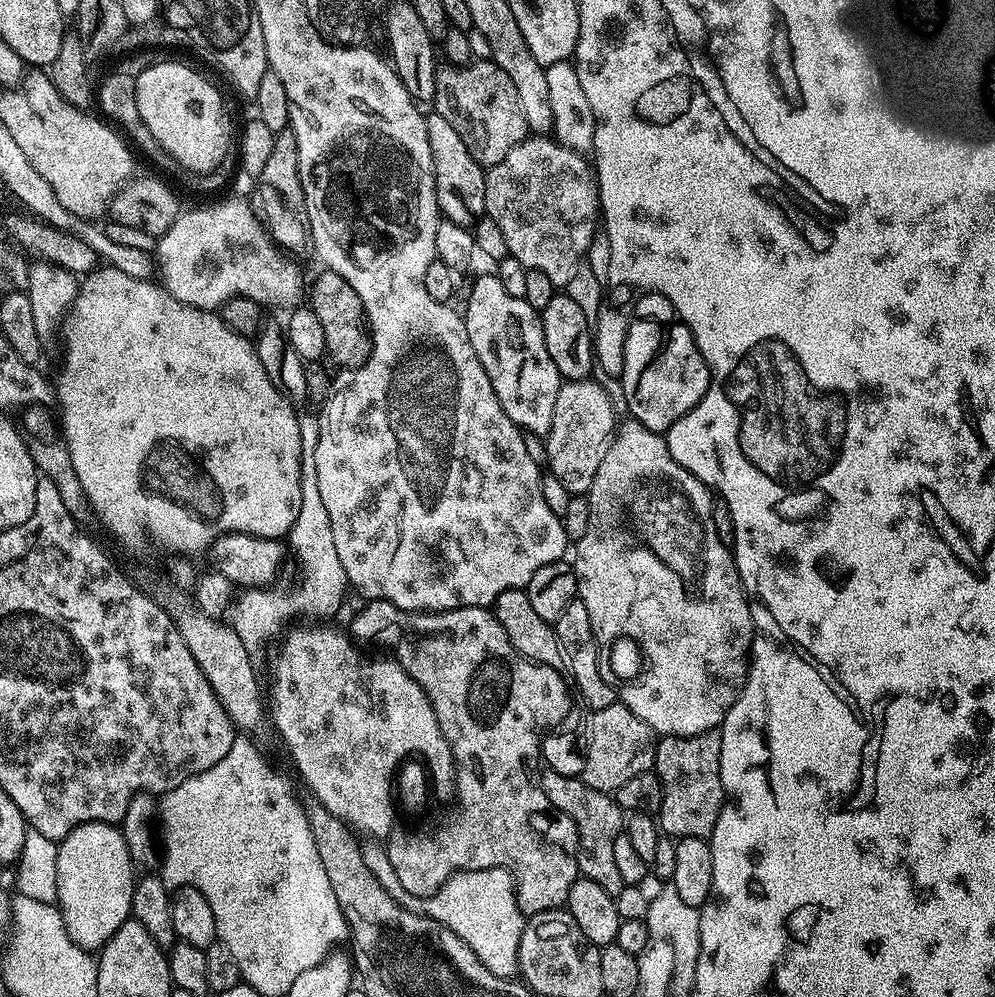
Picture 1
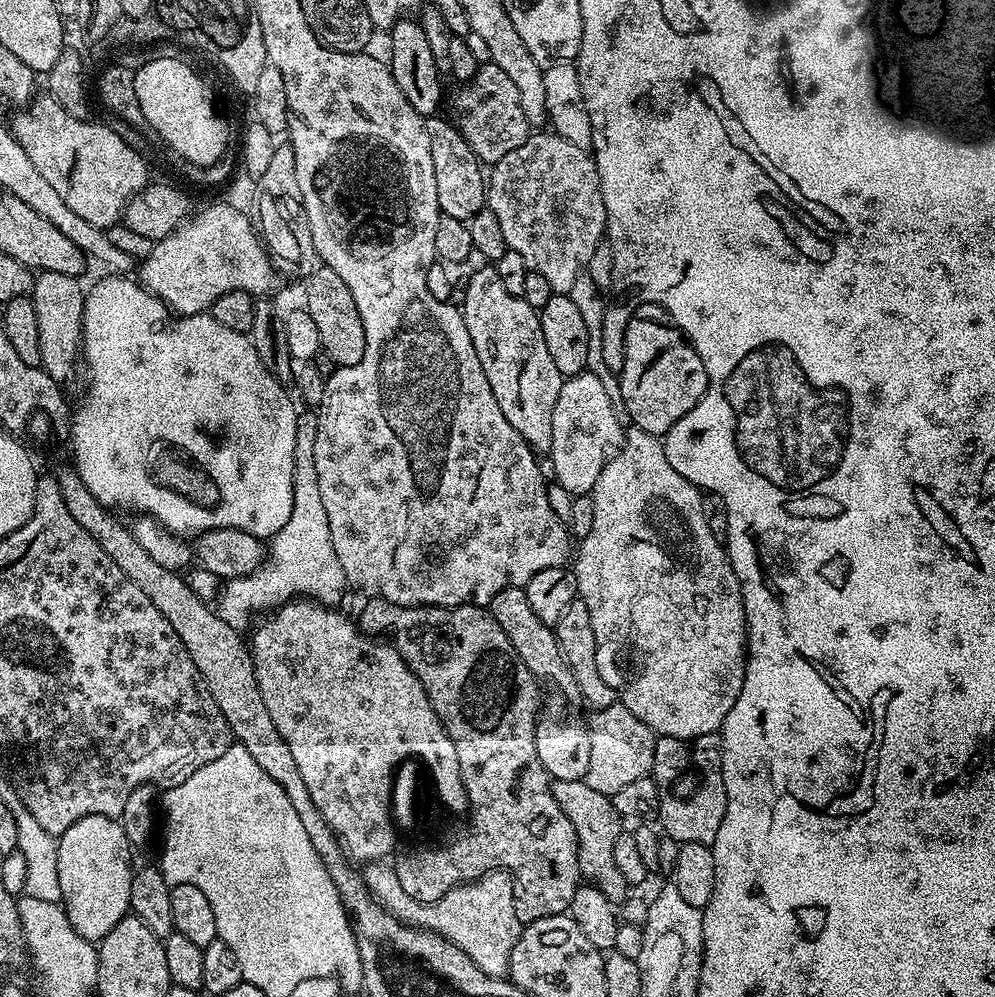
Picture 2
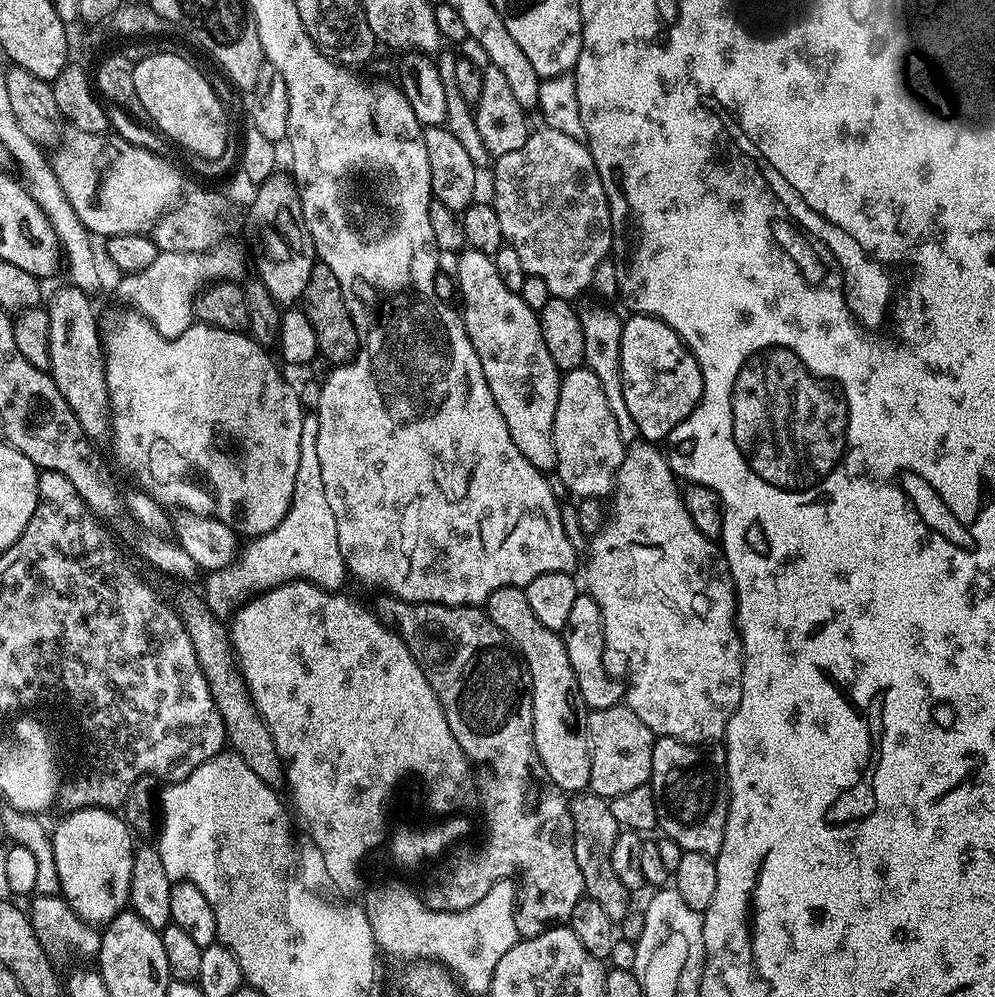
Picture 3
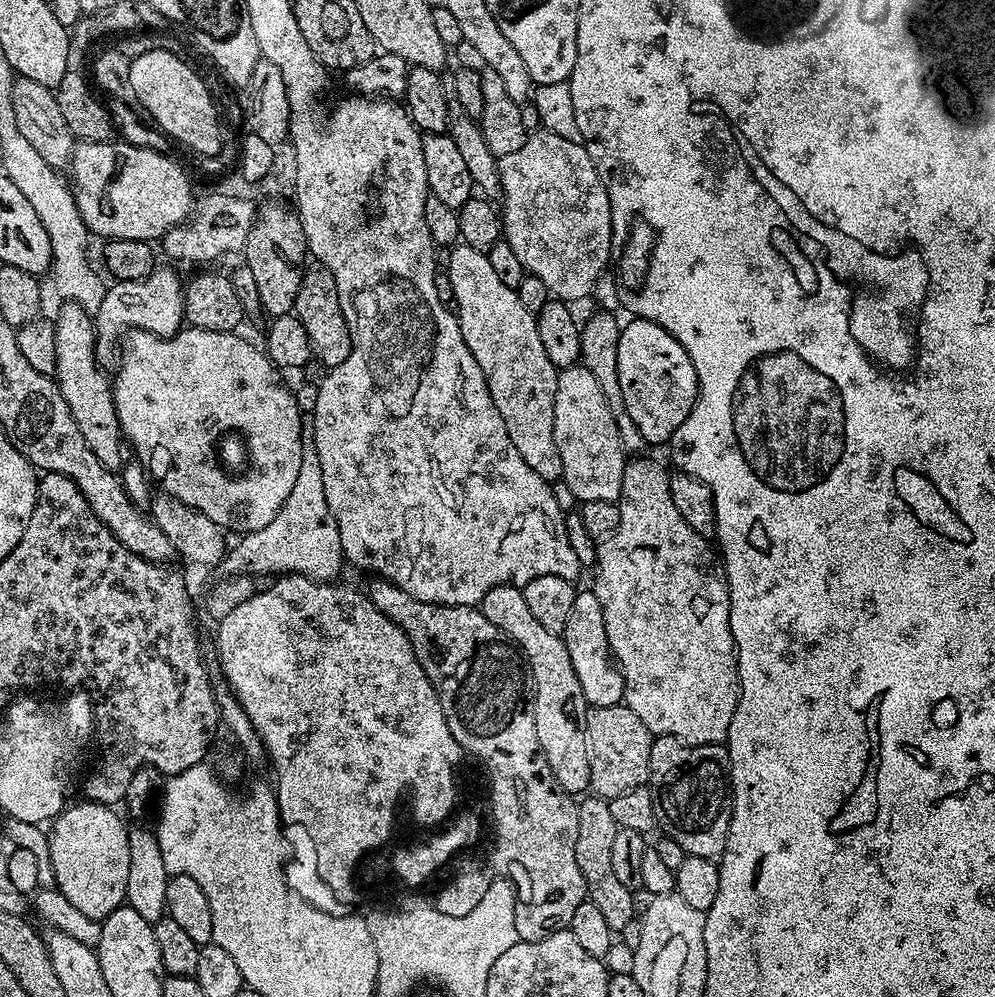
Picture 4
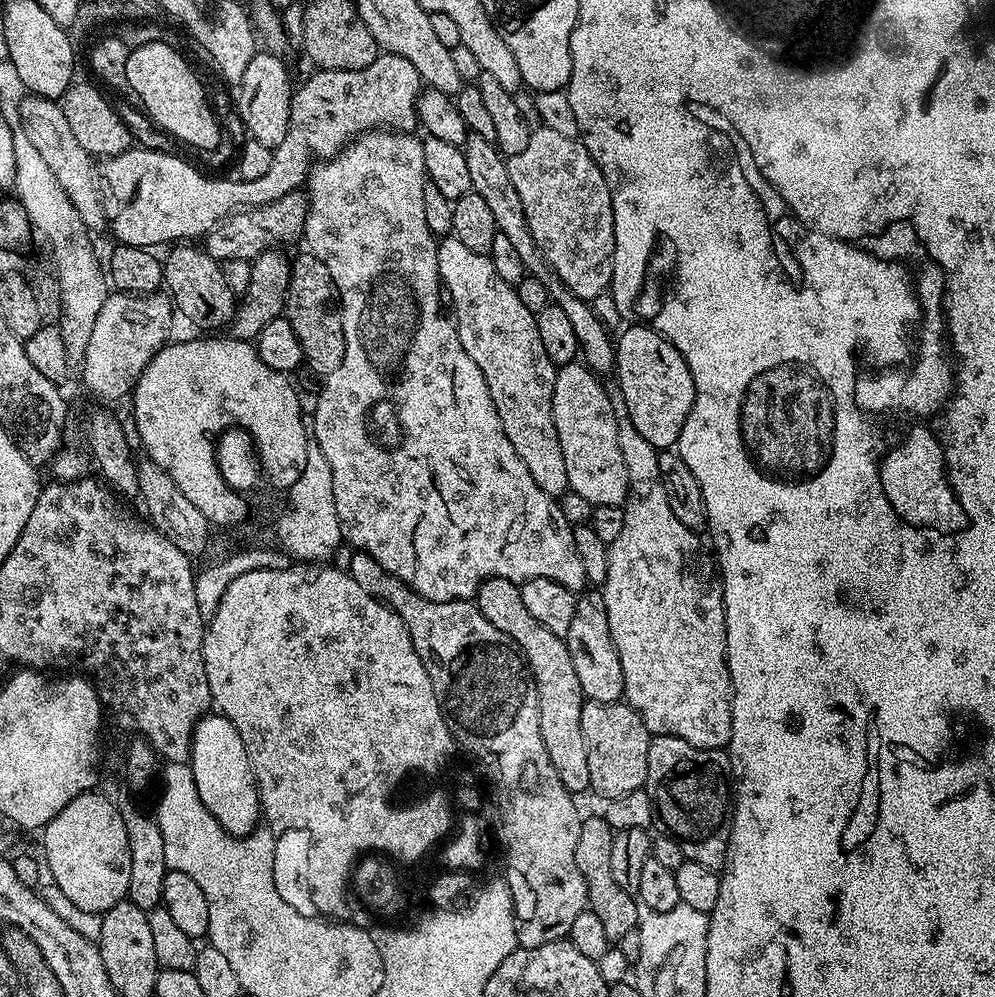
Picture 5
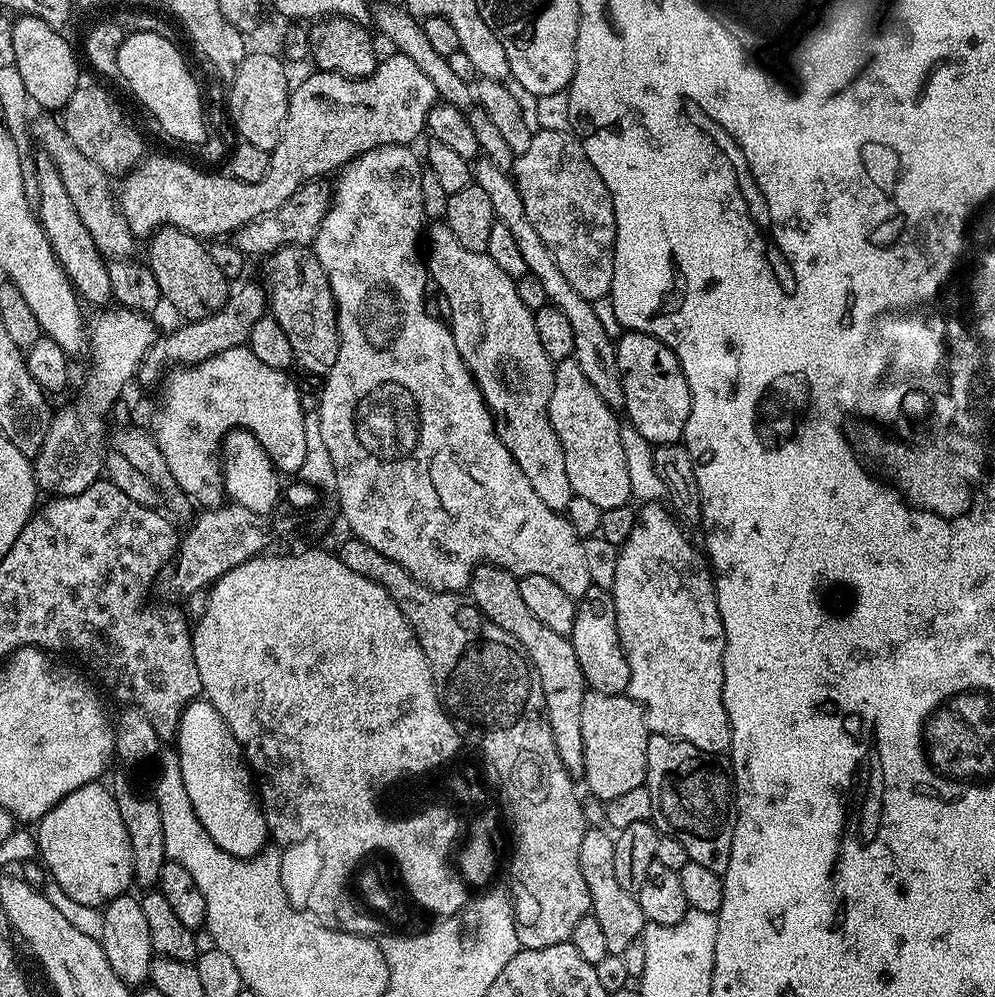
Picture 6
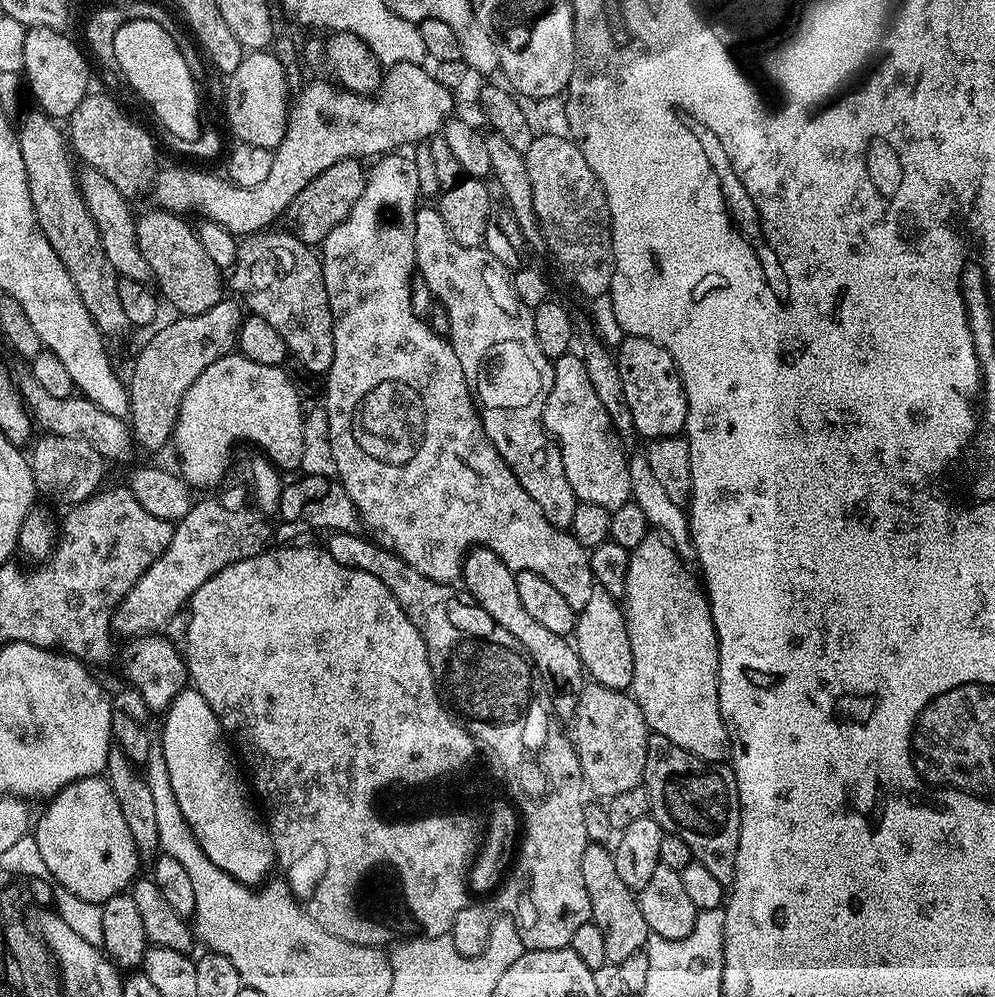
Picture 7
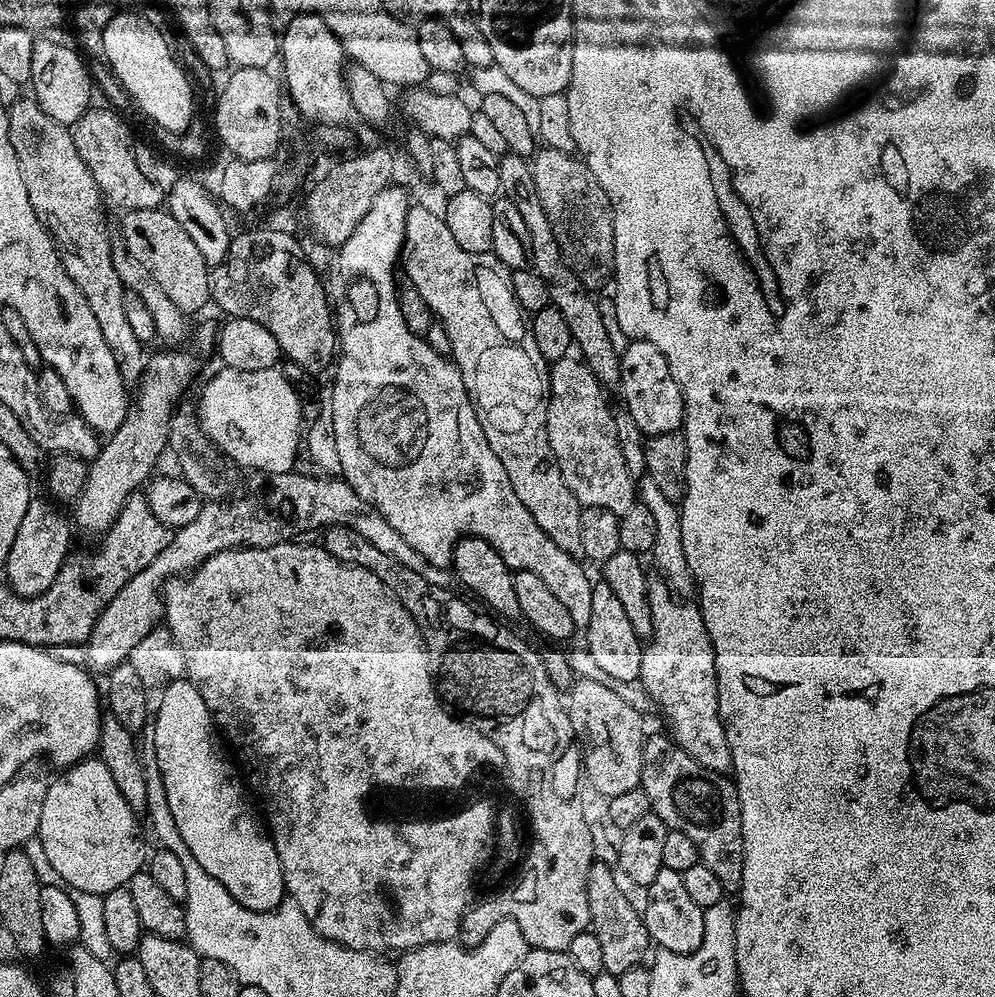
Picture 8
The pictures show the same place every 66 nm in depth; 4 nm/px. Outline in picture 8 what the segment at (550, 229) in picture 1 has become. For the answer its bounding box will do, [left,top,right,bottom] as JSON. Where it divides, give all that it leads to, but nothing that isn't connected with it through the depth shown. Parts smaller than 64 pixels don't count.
[531,147,616,290]

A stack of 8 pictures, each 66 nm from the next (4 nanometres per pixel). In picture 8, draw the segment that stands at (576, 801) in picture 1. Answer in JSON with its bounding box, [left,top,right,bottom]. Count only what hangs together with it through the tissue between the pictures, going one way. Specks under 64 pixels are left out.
[586,862,650,976]

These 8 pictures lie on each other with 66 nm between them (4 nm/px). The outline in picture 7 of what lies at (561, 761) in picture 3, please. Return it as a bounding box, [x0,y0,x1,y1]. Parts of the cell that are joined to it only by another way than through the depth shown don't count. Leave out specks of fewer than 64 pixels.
[460,548,586,718]

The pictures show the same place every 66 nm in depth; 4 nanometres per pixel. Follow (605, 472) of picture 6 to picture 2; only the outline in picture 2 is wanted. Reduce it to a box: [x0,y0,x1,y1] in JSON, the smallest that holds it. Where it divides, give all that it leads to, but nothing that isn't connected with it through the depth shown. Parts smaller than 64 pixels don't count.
[552,370,622,496]

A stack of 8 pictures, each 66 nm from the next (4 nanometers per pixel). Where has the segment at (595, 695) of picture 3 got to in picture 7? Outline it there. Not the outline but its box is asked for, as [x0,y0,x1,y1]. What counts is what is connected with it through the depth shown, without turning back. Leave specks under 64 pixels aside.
[574,587,634,692]

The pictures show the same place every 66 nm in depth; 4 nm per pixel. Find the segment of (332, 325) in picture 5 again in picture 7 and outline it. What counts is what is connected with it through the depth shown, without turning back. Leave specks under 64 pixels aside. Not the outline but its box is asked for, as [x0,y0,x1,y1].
[230,230,334,374]

